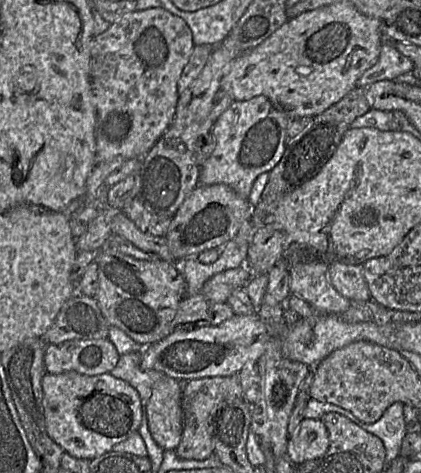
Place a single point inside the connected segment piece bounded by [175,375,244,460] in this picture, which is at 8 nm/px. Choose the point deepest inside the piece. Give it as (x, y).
(201, 397)

